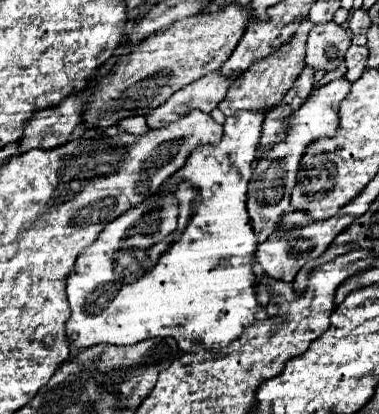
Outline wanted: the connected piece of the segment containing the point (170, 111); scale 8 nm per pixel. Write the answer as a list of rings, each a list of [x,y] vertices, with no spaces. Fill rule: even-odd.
[[[208,73],[208,77],[202,77],[200,81],[176,91],[164,105],[156,107],[146,117],[146,125],[150,129],[160,129],[178,121],[180,117],[188,115],[194,109],[210,113],[226,97],[226,91],[232,85],[232,81],[234,81],[232,77],[220,77],[220,73]]]

